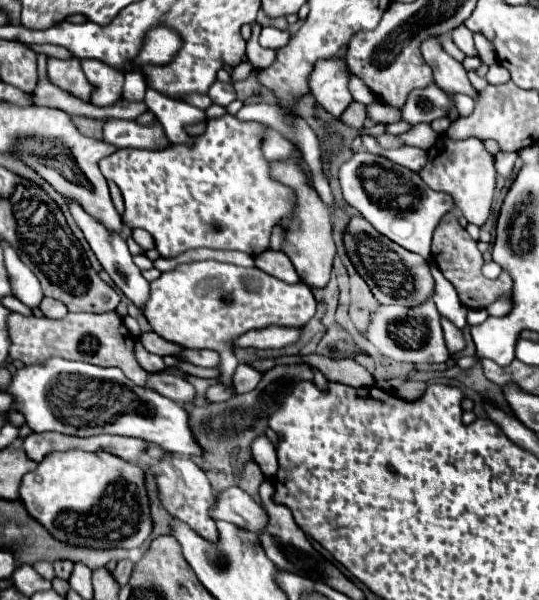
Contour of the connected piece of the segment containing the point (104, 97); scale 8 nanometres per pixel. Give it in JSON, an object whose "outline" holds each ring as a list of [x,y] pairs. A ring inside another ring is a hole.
{"outline":[[[80,60],[88,82],[94,86],[90,102],[94,106],[112,106],[122,98],[124,76],[98,60]]]}

